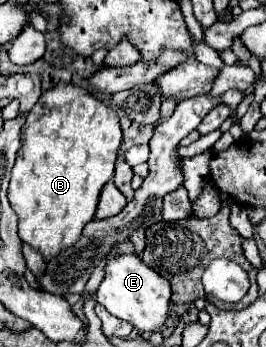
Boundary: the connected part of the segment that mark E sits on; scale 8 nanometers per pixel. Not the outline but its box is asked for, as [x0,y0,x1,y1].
[96,255,170,331]

